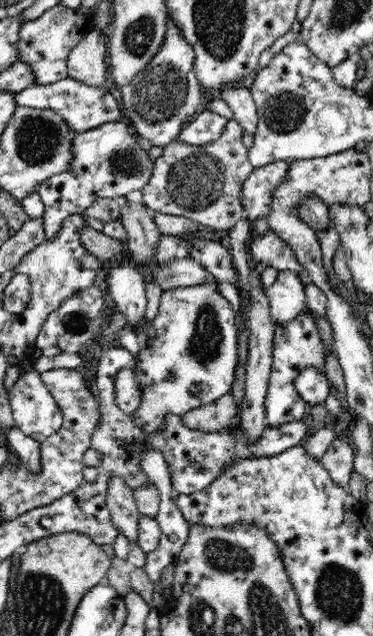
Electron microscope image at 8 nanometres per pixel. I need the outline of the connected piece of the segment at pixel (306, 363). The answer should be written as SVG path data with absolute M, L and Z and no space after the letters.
M304 309L290 325L276 326L276 329L273 338L271 383L268 385L266 403L266 421L273 428L308 417L311 406L299 395L294 381L305 368L317 367L324 371L326 359L326 349L318 332L316 318L309 310Z

